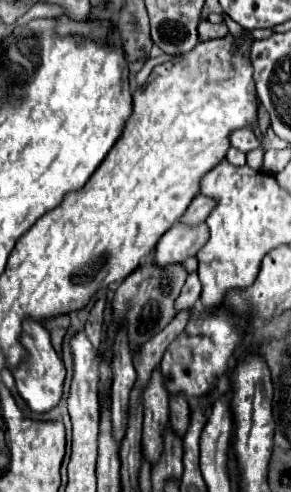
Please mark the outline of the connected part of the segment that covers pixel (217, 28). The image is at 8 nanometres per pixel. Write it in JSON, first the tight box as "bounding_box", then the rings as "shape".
{"bounding_box":[202,19,228,39],"shape":[[[208,19],[202,21],[202,39],[214,39],[214,37],[224,37],[228,33],[226,23],[210,23]]]}

